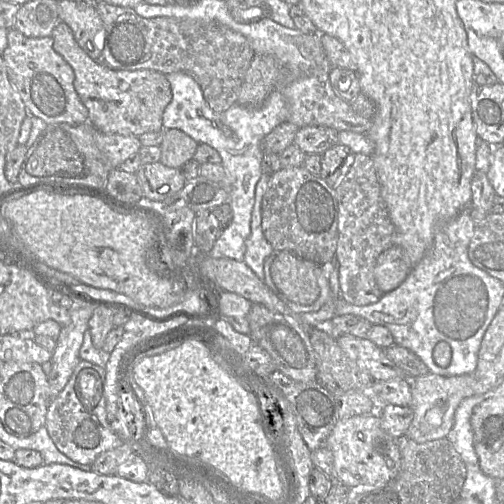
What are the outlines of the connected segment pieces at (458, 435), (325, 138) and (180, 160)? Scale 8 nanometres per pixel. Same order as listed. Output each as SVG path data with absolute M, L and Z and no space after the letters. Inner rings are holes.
M485 394L471 396L459 404L454 415L453 427L447 436L465 464L479 465L473 444L470 419L474 407L481 403L485 397Z
M306 126L298 130L294 144L306 154L322 155L326 150L339 144L339 131L324 126Z
M172 128L164 131L163 142L160 145L160 162L165 166L180 169L193 159L199 143L179 129Z

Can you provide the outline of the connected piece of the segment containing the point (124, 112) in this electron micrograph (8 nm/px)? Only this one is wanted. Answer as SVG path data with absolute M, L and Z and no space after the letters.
M60 21L52 31L53 48L72 67L74 88L88 110L88 122L102 133L137 136L163 130L163 112L172 99L166 76L155 70L112 70L90 56L78 45L71 28Z

